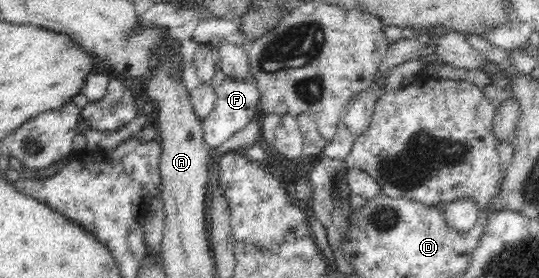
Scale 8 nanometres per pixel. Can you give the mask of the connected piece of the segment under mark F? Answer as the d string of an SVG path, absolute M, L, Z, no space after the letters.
M252 77L246 80L236 80L235 78L225 78L218 87L215 88L216 104L214 110L201 119L203 128L203 140L207 148L218 148L222 146L230 136L242 130L249 122L259 116L260 106L258 104L261 94L257 88L257 83Z

